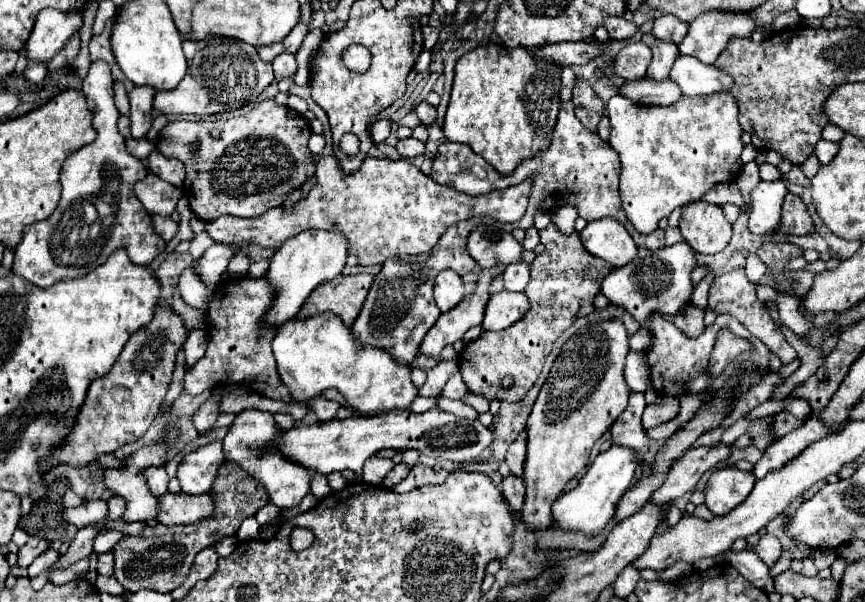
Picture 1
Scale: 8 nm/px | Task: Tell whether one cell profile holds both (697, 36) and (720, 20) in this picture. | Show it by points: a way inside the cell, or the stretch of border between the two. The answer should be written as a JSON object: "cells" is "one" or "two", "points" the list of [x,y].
{"cells":"one","points":[[707,23]]}

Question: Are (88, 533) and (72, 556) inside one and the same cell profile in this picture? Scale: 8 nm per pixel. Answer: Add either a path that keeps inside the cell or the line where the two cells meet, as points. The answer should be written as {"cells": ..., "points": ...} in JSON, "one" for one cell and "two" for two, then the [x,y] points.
{"cells":"one","points":[[75,547]]}

